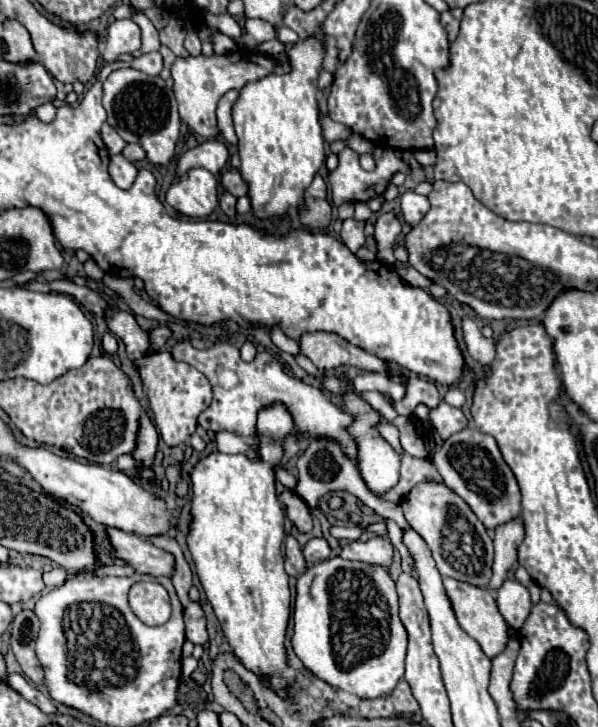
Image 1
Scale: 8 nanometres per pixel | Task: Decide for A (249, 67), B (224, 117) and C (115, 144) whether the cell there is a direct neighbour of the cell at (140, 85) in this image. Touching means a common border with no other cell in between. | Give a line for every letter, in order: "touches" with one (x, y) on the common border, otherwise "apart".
A: touches (177, 106)
B: apart
C: touches (117, 133)

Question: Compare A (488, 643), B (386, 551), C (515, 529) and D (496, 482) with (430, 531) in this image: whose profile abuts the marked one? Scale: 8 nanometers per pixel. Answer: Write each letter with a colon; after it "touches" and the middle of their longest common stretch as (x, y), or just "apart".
A: touches (466, 582)
B: apart
C: touches (493, 560)
D: touches (468, 505)

